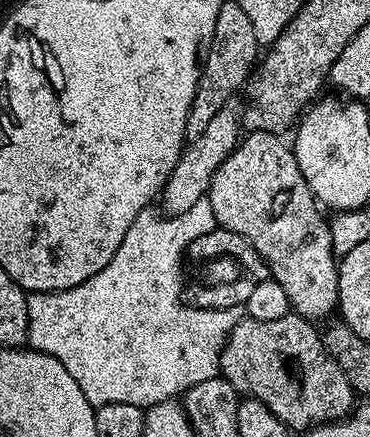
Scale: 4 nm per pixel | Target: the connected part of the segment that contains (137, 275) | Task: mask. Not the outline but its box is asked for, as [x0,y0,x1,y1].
[27,198,246,407]

